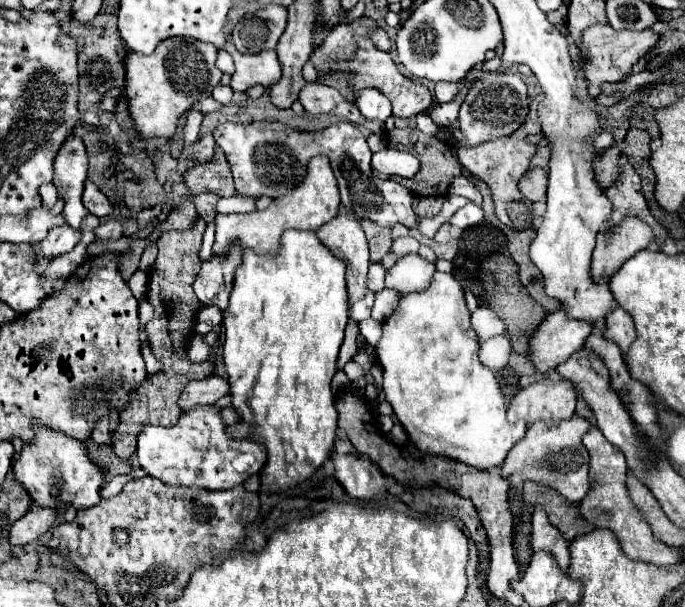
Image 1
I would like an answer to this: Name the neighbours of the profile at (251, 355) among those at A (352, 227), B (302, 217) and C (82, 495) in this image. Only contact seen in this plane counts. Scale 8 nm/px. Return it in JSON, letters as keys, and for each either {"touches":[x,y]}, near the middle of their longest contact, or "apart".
{"A":{"touches":[339,259]},"B":{"touches":[280,242]},"C":"apart"}

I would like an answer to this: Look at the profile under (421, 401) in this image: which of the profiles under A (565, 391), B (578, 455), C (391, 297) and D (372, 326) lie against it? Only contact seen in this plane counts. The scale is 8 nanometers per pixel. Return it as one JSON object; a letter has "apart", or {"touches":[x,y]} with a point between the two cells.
{"A":{"touches":[518,421]},"B":{"touches":[513,446]},"C":{"touches":[393,310]},"D":{"touches":[380,335]}}

